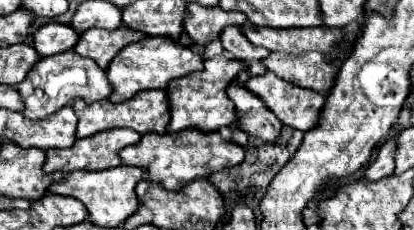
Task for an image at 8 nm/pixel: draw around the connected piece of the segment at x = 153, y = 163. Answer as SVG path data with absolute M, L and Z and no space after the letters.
M187 129L187 133L145 133L137 145L125 147L119 155L125 165L145 167L147 179L161 183L167 189L181 189L195 179L203 179L215 171L243 163L245 149L233 141L223 139L219 131L199 133L199 129Z

